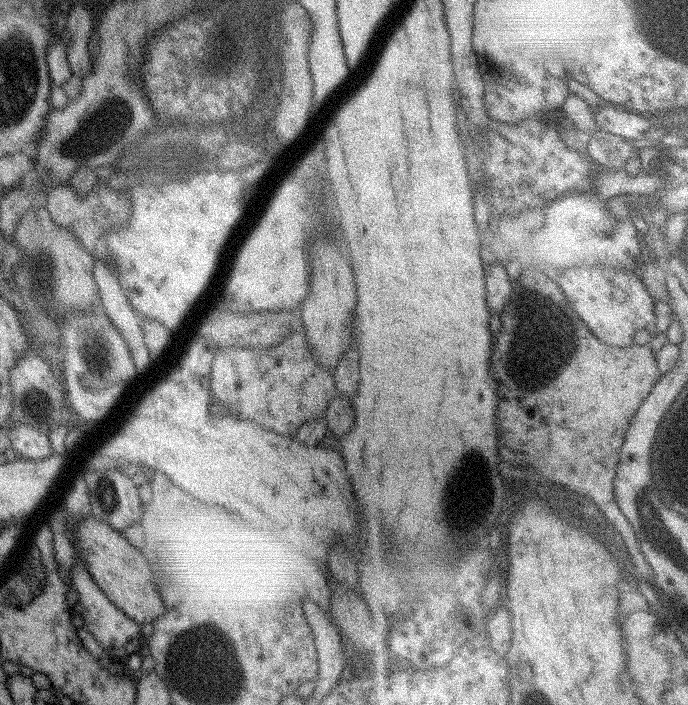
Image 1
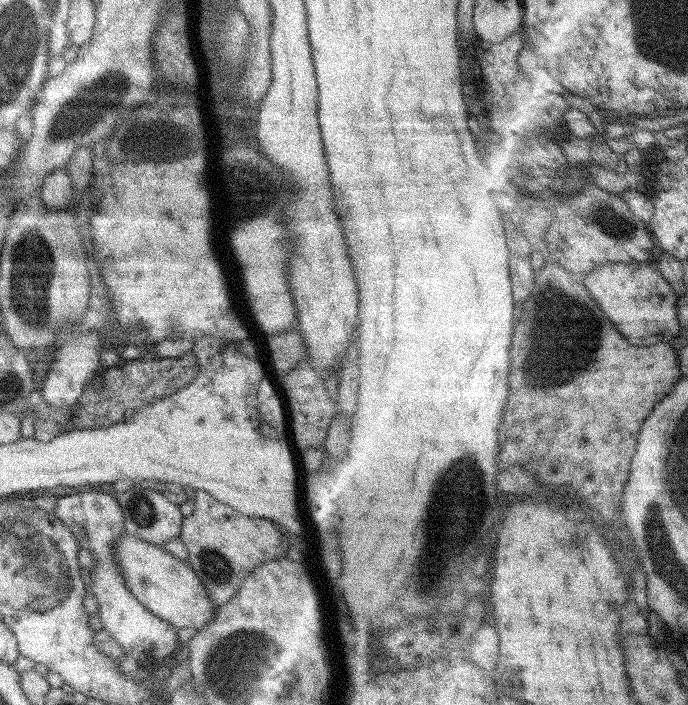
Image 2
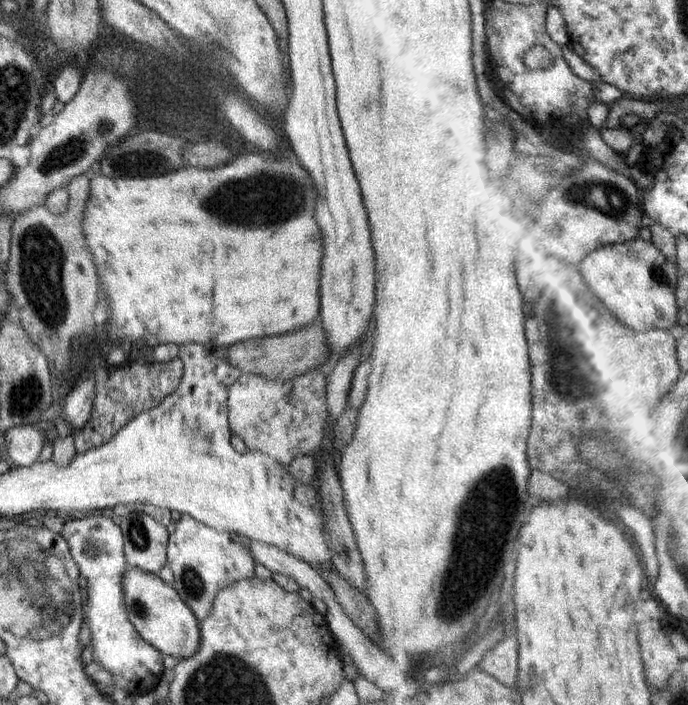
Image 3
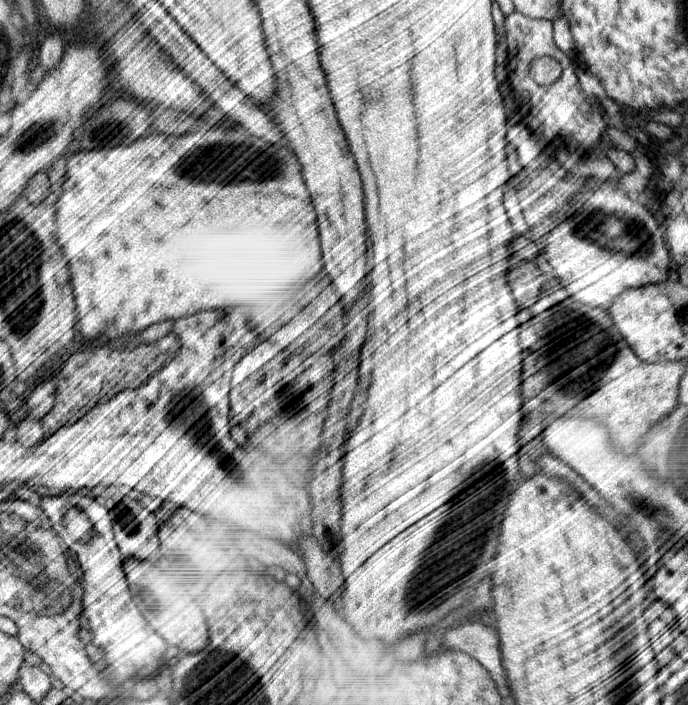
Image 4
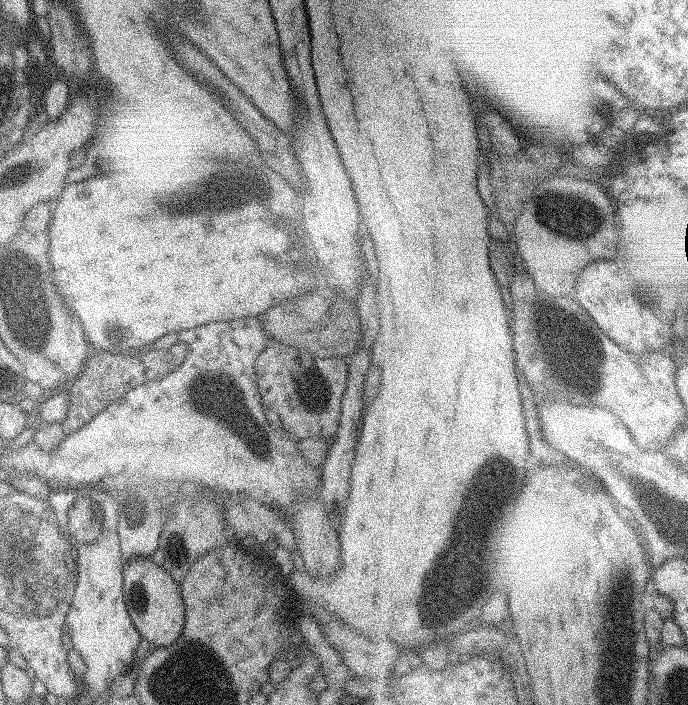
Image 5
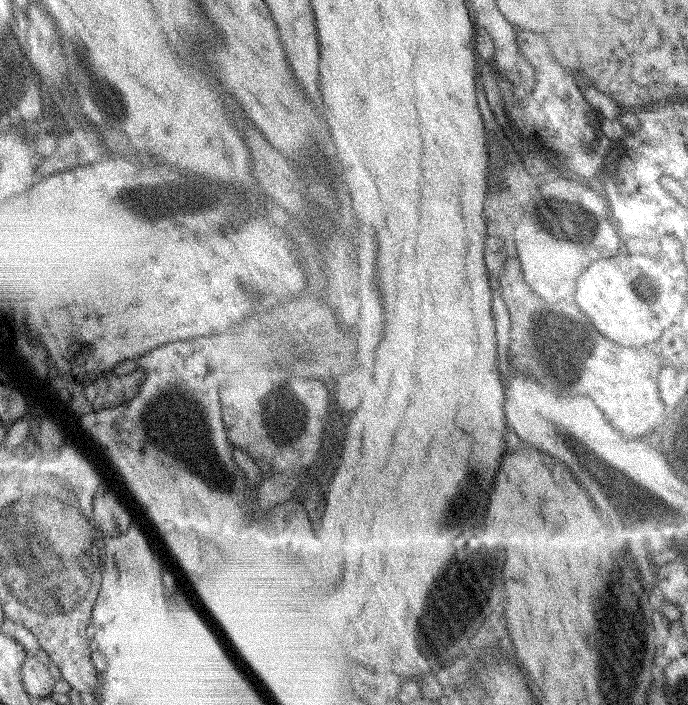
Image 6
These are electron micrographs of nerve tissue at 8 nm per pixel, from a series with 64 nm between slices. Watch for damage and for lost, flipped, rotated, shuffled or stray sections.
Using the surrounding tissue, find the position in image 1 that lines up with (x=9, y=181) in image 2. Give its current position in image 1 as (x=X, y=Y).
(x=14, y=196)

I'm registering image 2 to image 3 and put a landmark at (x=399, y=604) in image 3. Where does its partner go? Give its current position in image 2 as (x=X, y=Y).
(x=365, y=587)

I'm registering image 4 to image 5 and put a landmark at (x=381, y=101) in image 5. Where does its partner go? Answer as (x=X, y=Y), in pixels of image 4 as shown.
(x=420, y=114)

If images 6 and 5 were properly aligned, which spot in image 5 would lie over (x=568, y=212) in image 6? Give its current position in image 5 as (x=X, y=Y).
(x=567, y=206)

